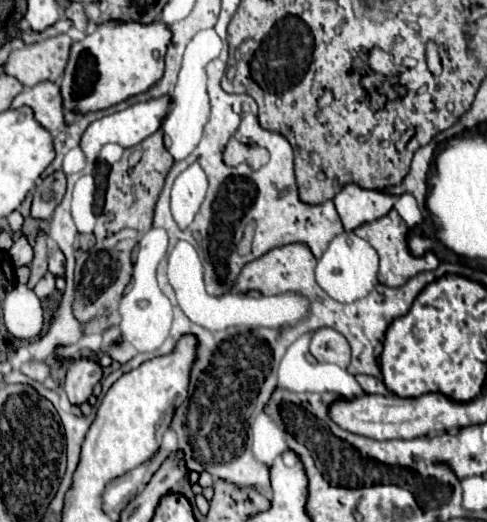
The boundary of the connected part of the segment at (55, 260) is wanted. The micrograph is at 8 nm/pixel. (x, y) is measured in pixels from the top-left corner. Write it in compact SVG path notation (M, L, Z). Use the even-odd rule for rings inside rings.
M54 250L50 256L48 256L48 270L54 274L54 276L64 276L64 254L60 250Z

